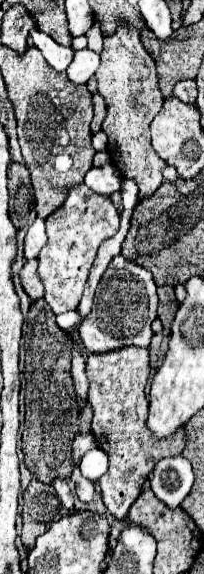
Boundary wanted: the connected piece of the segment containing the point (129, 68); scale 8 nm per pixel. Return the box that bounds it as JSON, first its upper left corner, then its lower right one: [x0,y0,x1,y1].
[96,23,166,199]

